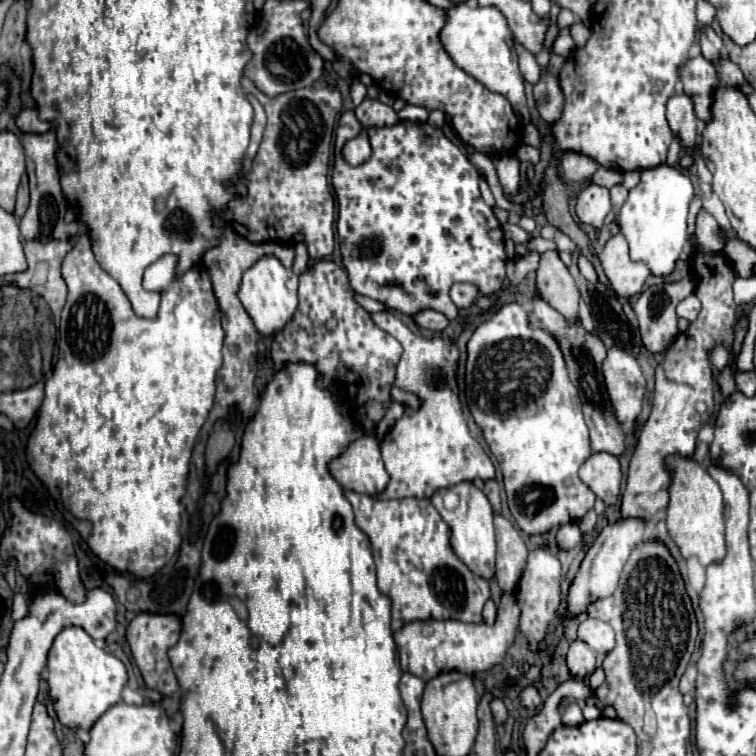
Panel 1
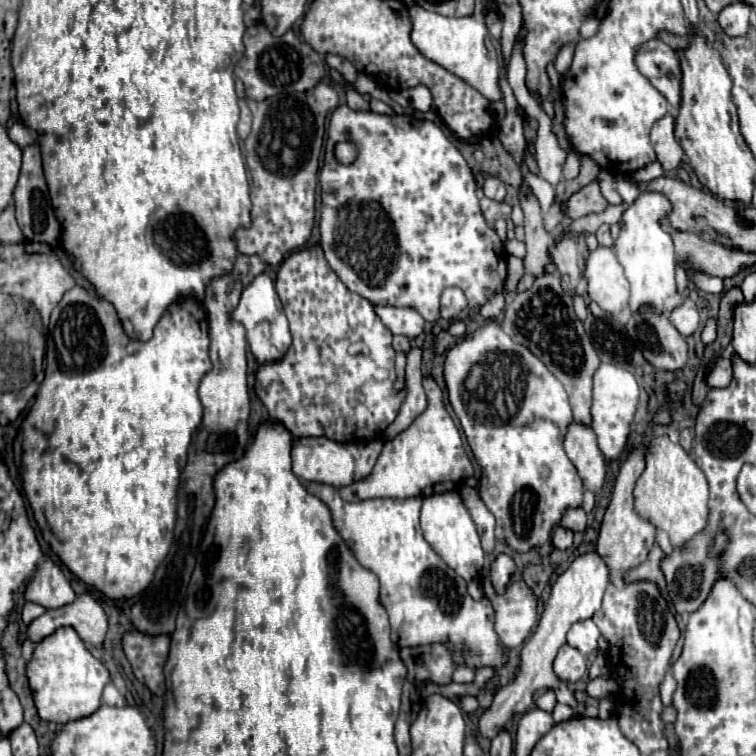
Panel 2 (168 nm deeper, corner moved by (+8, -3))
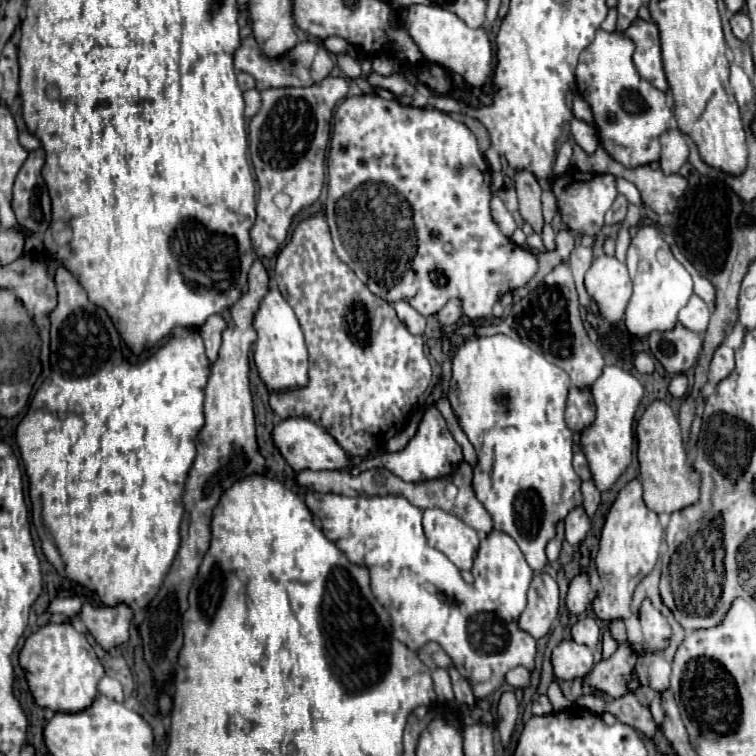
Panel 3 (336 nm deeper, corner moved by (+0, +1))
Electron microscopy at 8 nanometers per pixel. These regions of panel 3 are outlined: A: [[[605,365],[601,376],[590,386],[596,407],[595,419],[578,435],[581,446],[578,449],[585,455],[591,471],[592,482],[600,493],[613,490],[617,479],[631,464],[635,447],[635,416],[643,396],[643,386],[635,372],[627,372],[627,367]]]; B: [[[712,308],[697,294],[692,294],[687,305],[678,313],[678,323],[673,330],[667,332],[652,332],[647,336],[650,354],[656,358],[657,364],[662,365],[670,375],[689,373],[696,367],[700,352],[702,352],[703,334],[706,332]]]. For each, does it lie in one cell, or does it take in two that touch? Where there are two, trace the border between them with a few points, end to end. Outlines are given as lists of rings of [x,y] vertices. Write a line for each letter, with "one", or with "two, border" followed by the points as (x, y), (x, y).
A: one
B: two, border (678, 323), (690, 329), (702, 335)

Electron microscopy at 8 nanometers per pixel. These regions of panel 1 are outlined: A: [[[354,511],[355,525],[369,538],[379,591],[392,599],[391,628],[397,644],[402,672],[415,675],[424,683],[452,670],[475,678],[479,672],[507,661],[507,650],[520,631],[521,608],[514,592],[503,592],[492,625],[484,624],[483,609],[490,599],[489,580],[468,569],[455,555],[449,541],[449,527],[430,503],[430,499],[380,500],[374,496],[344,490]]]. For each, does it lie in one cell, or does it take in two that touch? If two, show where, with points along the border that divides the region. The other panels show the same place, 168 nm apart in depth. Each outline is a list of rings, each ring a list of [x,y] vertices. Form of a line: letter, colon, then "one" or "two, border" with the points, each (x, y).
A: two, border (483, 624), (463, 622), (454, 618), (430, 618), (408, 621), (393, 633)

